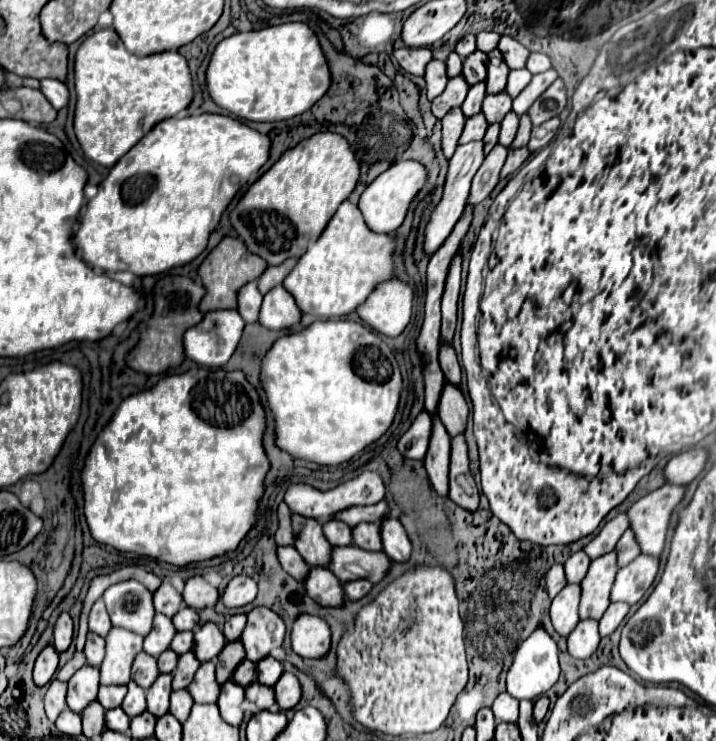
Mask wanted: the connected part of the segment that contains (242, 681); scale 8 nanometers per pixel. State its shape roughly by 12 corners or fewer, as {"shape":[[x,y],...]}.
{"shape":[[242,661],[232,677],[234,683],[248,687],[256,681],[256,663]]}

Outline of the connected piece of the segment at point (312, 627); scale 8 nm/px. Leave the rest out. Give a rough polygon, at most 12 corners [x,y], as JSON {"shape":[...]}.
{"shape":[[300,615],[292,627],[292,649],[322,659],[332,645],[330,625]]}

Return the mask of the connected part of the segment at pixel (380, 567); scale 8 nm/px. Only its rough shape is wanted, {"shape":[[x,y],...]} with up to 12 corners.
{"shape":[[350,545],[334,547],[328,569],[342,583],[380,583],[392,561]]}

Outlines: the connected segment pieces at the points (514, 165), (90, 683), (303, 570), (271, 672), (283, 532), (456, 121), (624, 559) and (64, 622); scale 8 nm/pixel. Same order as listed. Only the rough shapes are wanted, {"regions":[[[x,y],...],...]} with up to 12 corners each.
{"regions":[[[528,147],[510,149],[500,177],[512,175],[530,157]],[[84,665],[68,683],[68,707],[82,713],[98,697],[100,673]],[[278,547],[284,571],[304,583],[310,565],[294,547]],[[274,657],[258,663],[258,683],[274,687],[284,667]],[[286,503],[278,507],[280,527],[278,545],[294,545],[292,513],[286,515]],[[460,107],[442,117],[442,151],[448,159],[458,147],[466,117]],[[626,531],[614,551],[624,567],[640,555],[634,531]],[[68,613],[58,617],[54,627],[54,647],[66,651],[74,639]]]}

